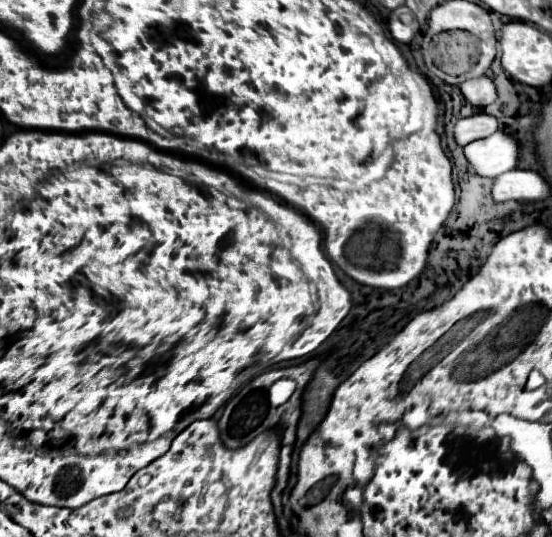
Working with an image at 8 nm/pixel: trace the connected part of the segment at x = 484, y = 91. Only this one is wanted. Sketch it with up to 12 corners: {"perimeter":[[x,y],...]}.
{"perimeter":[[489,77],[469,79],[459,85],[473,107],[497,99],[497,87]]}

